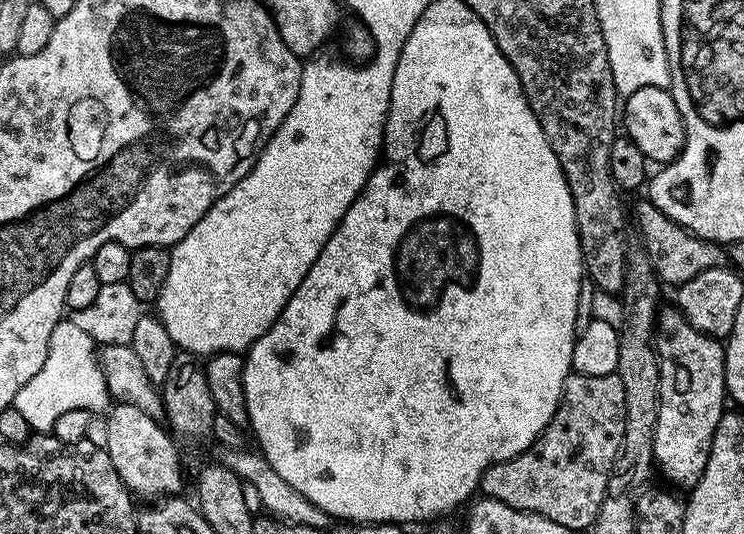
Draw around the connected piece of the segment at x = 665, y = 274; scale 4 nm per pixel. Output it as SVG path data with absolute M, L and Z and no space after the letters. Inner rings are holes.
M641 198L636 204L636 232L640 235L638 243L650 258L650 266L654 266L661 285L668 286L668 284L672 284L671 286L679 286L690 282L690 278L702 274L702 270L725 267L726 252L721 245L714 244L710 240L703 240L700 236L695 236L693 232L688 232L678 222L674 222L666 214L662 214L658 210L658 206L654 206L652 201L647 198Z

